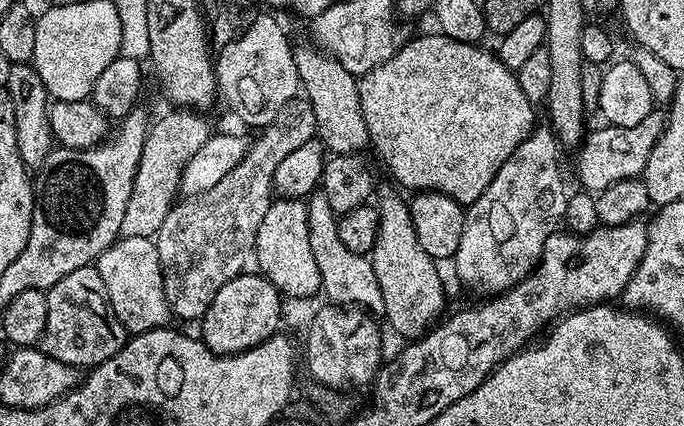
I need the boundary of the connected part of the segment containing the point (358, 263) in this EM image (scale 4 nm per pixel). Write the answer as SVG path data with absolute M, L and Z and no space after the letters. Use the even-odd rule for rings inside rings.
M317 190L307 197L308 225L310 226L310 251L314 254L314 263L318 266L320 287L323 295L328 295L333 305L347 306L363 310L369 314L383 313L382 289L371 259L363 252L355 252L346 247L338 234L340 225L338 213L330 210L326 194Z

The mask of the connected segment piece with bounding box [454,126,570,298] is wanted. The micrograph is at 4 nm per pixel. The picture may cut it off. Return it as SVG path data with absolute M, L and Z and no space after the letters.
M537 127L521 144L518 150L500 167L498 174L486 186L477 200L467 205L462 226L462 242L454 257L456 276L480 298L491 298L501 292L509 292L518 282L527 279L534 271L543 254L546 240L558 232L569 215L568 196L564 193L564 180L560 177L559 158L561 149L551 127Z

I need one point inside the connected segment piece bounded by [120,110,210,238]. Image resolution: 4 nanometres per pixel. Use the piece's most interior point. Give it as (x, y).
(179, 135)

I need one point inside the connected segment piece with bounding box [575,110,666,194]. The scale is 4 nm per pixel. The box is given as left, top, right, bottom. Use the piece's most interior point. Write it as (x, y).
(607, 155)

